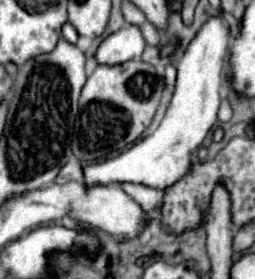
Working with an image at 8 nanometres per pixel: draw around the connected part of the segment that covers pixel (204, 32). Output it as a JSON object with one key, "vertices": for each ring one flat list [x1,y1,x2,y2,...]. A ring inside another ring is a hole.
{"vertices":[[209,16,189,42,183,58,177,62,177,82,173,98,159,128,151,136,131,146,127,152,105,162,83,166,85,188,111,184,143,184,147,188,163,192,165,186,173,186,173,182,179,182,187,174,193,152,203,144,217,122,219,86,229,54,229,40,229,26,223,22,223,16]]}

